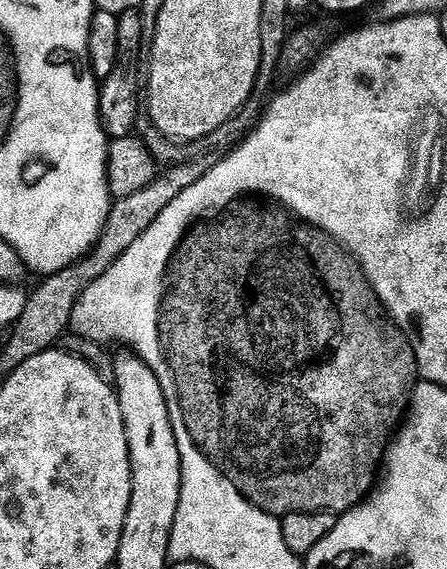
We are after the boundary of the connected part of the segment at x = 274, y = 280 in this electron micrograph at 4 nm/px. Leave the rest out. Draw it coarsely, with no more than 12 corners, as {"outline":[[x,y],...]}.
{"outline":[[291,212],[187,242],[162,332],[261,511],[345,513],[419,378]]}

